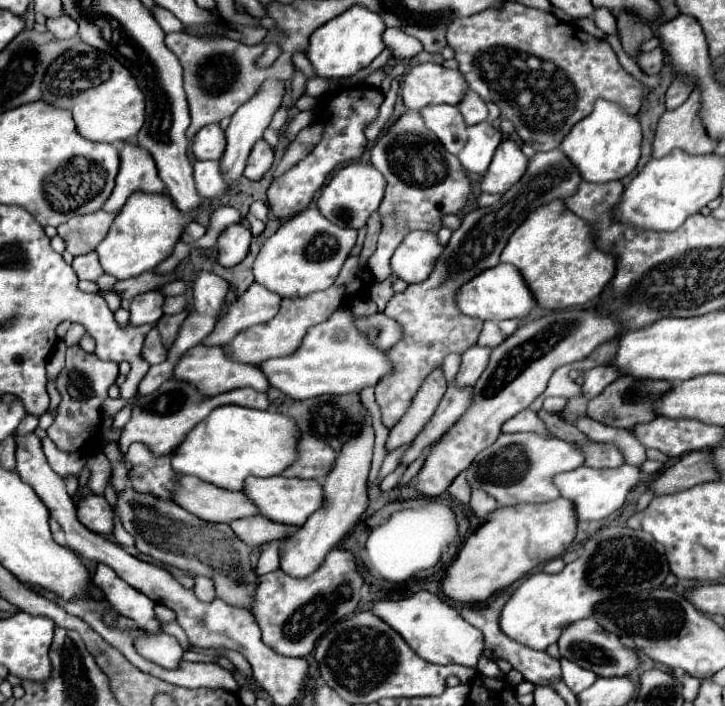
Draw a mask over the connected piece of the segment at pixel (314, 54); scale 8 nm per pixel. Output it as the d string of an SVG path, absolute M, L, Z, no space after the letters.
M352 6L344 14L332 18L324 26L320 26L312 36L306 50L306 58L310 60L314 74L324 78L348 78L358 70L366 68L382 50L382 32L386 30L380 16L372 14L364 6Z

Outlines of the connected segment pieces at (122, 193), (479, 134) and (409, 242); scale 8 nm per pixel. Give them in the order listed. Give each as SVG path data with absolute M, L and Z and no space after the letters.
M126 142L120 152L120 172L116 178L116 188L108 202L104 204L104 210L110 214L118 214L126 200L134 192L162 192L164 184L160 182L156 162L152 162L152 156L140 148L138 144Z
M480 122L474 126L468 126L468 140L462 152L458 154L458 160L462 166L470 172L484 174L492 162L494 150L502 142L502 132L496 130L490 122Z
M422 230L406 234L404 242L396 248L390 260L392 272L396 272L408 284L424 282L434 270L434 264L442 250L444 244L440 244L436 234L428 234Z

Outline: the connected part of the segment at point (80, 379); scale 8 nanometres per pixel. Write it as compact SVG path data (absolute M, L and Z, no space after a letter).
M70 346L68 352L66 352L66 366L64 370L60 372L58 380L56 380L56 390L60 392L62 400L56 408L56 418L54 418L54 424L46 430L48 432L48 438L62 450L62 452L82 452L82 454L90 454L88 450L94 446L94 442L98 444L98 428L94 428L96 424L100 424L102 420L102 402L108 398L108 388L114 384L118 376L118 364L116 362L102 362L98 360L96 354L86 354L80 346Z

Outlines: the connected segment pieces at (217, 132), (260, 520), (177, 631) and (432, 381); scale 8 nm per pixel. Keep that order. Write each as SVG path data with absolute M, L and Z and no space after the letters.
M208 124L196 132L192 140L192 152L196 160L218 160L224 154L226 138L220 124Z
M264 516L242 518L236 522L230 522L230 526L240 536L240 540L252 548L260 548L260 546L270 544L274 540L282 540L282 538L286 538L298 530L296 526L284 526L284 524L272 522Z
M172 622L172 624L162 624L162 630L164 630L166 634L170 634L170 636L174 636L174 638L180 642L180 646L182 646L184 650L188 650L188 648L190 648L188 636L184 634L184 630L180 628L180 624L178 624L178 622Z
M434 370L418 390L410 410L404 414L404 418L390 430L386 450L394 450L402 444L408 444L416 438L416 434L428 424L428 418L436 412L436 406L440 404L442 396L446 392L446 380L440 370Z

